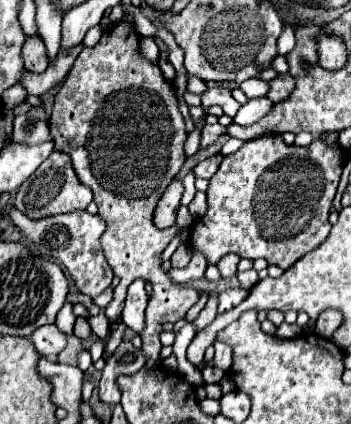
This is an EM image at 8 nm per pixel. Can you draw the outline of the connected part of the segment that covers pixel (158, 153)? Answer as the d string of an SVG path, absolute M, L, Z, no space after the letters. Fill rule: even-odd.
M129 21L105 27L101 41L95 47L85 47L67 73L61 91L55 95L49 129L55 149L71 157L77 177L93 191L99 217L107 223L101 245L109 267L121 279L105 309L107 319L119 321L127 287L135 279L145 279L153 285L145 311L145 331L140 337L143 353L149 357L147 365L159 365L159 351L163 347L159 343L161 325L183 319L197 303L199 291L171 281L169 273L161 267L161 255L179 233L179 227L157 229L153 225L153 211L185 163L183 143L187 131L173 83L163 77L157 63L141 57L139 39L135 25Z

